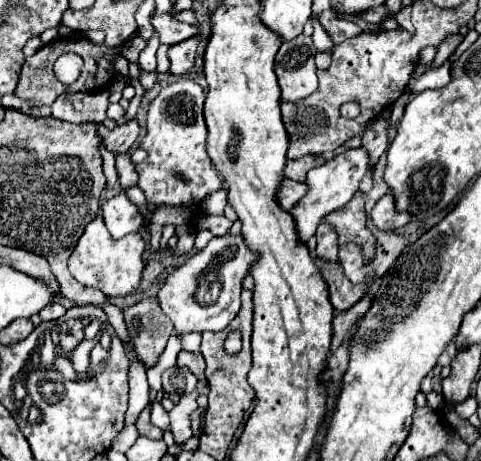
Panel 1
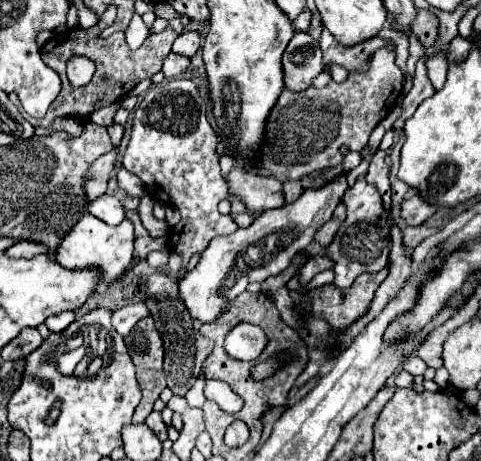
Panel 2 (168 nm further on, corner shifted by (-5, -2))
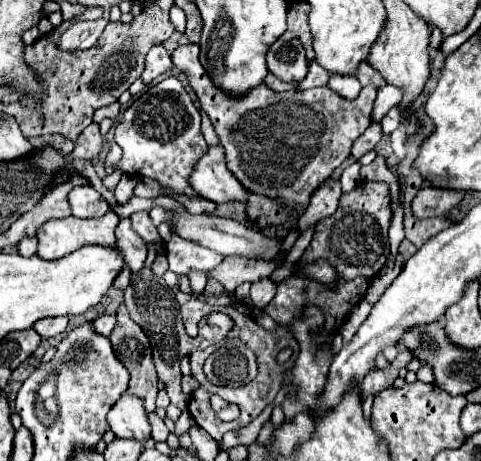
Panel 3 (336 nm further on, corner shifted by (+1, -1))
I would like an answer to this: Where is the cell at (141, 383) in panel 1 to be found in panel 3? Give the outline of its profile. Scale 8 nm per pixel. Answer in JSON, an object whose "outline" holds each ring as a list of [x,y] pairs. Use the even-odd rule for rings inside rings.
{"outline":[[[104,314],[92,322],[92,330],[100,336],[106,336],[106,338],[110,336],[112,328],[114,328],[114,316],[108,316],[108,314]]]}

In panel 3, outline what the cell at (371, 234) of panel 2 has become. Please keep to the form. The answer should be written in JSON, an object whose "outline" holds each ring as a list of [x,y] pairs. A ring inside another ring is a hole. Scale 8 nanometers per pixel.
{"outline":[[[360,182],[352,192],[342,194],[338,210],[316,226],[314,238],[304,252],[308,258],[304,260],[318,260],[318,258],[330,260],[330,264],[338,270],[338,276],[342,280],[352,280],[356,276],[374,278],[382,270],[390,254],[388,250],[390,218],[392,208],[390,208],[388,184]]]}

